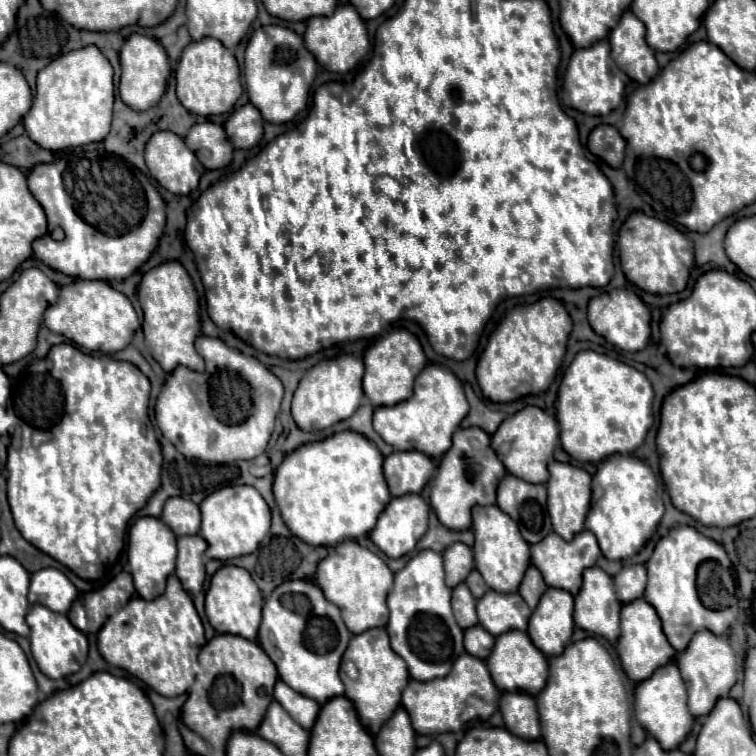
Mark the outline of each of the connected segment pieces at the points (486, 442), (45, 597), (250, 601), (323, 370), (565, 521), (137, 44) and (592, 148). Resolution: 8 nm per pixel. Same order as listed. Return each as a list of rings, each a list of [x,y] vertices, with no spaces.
[[[475,426],[459,428],[453,434],[453,446],[445,452],[431,486],[429,500],[441,524],[453,530],[467,530],[471,526],[471,508],[475,504],[495,504],[495,490],[505,474],[505,466],[491,448],[491,436]]]
[[[43,568],[31,574],[31,586],[29,586],[31,604],[43,604],[53,612],[65,614],[75,598],[77,598],[77,588],[61,570]]]
[[[223,566],[211,576],[211,584],[205,594],[205,614],[209,618],[209,624],[219,634],[235,634],[247,640],[255,640],[257,628],[261,624],[261,606],[263,594],[245,568]]]
[[[345,354],[333,360],[323,360],[319,364],[315,364],[313,368],[307,370],[307,374],[301,378],[299,388],[295,390],[293,396],[293,406],[291,406],[291,414],[297,422],[299,428],[303,430],[323,430],[335,422],[347,420],[359,406],[363,400],[363,360],[353,356],[353,354]]]
[[[549,462],[549,480],[547,480],[547,494],[549,494],[549,516],[553,530],[563,538],[571,540],[577,532],[585,528],[585,516],[591,502],[591,476],[579,466],[565,464],[565,462]]]
[[[131,34],[123,48],[121,48],[121,98],[125,104],[129,104],[135,110],[147,110],[151,106],[155,106],[159,102],[159,98],[165,92],[167,86],[167,76],[171,74],[171,66],[169,66],[169,58],[165,48],[149,36],[143,34]]]
[[[599,124],[593,128],[587,140],[587,148],[591,154],[605,160],[611,168],[621,168],[625,156],[625,140],[615,126]]]

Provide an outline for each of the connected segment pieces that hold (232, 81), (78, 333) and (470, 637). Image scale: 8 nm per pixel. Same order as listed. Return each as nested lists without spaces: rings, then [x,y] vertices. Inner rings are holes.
[[[203,38],[203,40],[191,42],[189,46],[185,46],[177,62],[175,80],[177,80],[179,102],[189,112],[199,114],[199,116],[213,116],[213,114],[229,112],[243,92],[235,56],[215,38]]]
[[[75,280],[73,284],[61,286],[59,300],[45,310],[43,324],[53,332],[63,334],[77,346],[103,354],[123,350],[141,326],[129,298],[103,280]]]
[[[479,624],[465,630],[465,650],[471,656],[485,660],[493,648],[493,642],[495,642],[495,638],[489,632],[485,632],[485,628],[481,628]]]

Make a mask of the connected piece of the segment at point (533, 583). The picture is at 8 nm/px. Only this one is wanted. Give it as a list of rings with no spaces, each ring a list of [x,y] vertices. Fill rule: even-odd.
[[[531,564],[525,572],[521,586],[519,586],[523,600],[529,604],[529,608],[535,608],[545,590],[547,590],[547,584],[541,580],[541,572],[537,572],[537,568]]]

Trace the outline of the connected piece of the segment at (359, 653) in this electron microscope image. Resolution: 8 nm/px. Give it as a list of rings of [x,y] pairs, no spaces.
[[[371,628],[363,634],[353,636],[349,642],[349,648],[345,650],[343,660],[351,660],[359,672],[359,676],[353,680],[349,674],[341,668],[341,680],[345,684],[345,696],[355,704],[355,710],[359,714],[361,724],[371,732],[377,734],[381,724],[393,714],[393,710],[401,702],[401,692],[405,690],[405,684],[409,682],[409,670],[405,668],[405,660],[389,648],[389,636],[385,628]]]

